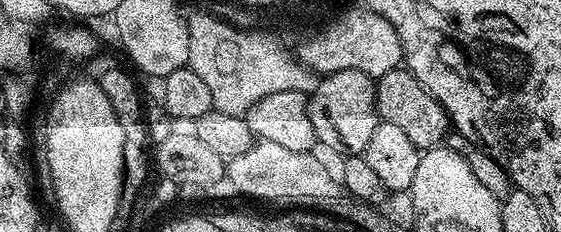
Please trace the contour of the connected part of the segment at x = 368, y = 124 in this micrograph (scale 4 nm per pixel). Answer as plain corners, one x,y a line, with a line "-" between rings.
352,69
328,73
320,80
307,103
316,142
331,148
333,153
362,155
380,122
379,112
375,110
375,82
376,78

